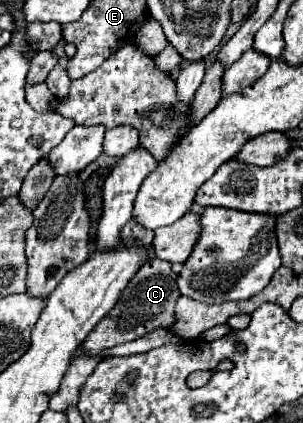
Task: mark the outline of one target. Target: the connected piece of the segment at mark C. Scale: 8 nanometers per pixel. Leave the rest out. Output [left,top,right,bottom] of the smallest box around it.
[80,259,180,355]

